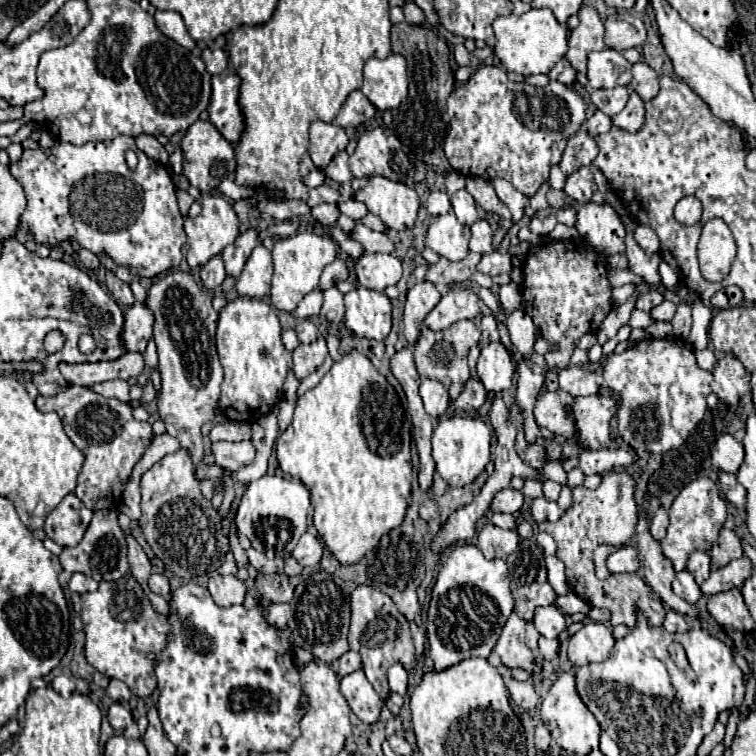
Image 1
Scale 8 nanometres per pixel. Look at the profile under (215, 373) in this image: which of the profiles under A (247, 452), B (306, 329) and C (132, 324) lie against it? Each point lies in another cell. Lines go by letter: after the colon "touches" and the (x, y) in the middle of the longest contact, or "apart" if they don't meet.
A: touches (221, 466)
B: apart
C: touches (154, 319)

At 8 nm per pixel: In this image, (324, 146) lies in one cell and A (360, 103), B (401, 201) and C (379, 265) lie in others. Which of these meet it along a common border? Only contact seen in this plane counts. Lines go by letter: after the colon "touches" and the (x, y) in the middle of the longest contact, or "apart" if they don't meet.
A: touches (339, 125)
B: apart
C: apart

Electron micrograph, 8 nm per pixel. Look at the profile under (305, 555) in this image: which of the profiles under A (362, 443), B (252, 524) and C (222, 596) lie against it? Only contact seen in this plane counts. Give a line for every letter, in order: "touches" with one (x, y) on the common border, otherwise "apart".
A: touches (321, 542)
B: touches (298, 542)
C: apart

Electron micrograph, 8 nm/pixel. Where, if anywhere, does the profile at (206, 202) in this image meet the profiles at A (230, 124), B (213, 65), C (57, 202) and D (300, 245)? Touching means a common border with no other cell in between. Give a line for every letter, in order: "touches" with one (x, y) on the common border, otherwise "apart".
A: apart
B: apart
C: touches (186, 237)
D: apart

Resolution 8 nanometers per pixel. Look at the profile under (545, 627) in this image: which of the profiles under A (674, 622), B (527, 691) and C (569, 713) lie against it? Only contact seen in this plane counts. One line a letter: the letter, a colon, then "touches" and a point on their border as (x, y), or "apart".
A: apart
B: apart
C: apart

